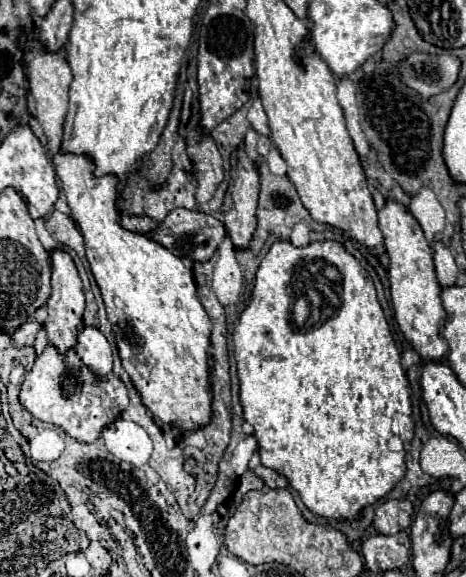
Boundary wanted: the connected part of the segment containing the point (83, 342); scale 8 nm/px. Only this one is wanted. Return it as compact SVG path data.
M82 325L78 333L76 353L98 377L104 377L112 371L112 349L98 327Z

